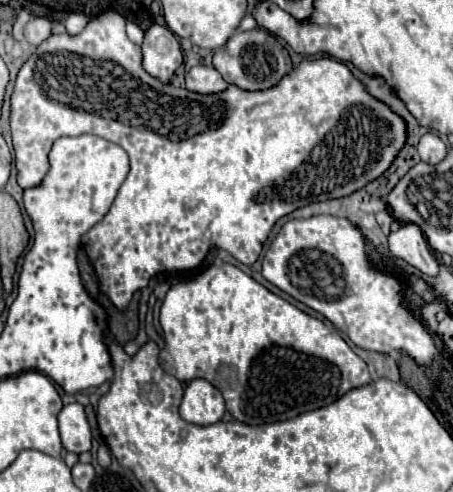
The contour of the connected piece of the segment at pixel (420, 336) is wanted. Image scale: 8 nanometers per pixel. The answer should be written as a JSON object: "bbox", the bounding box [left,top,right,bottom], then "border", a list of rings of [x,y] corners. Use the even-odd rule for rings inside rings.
{"bbox":[262,216,436,364],"border":[[[312,216],[308,220],[288,220],[262,260],[262,276],[298,302],[326,316],[364,350],[406,352],[418,364],[430,364],[436,354],[434,336],[422,320],[414,318],[402,306],[402,286],[392,276],[368,264],[362,232],[346,218]]]}

